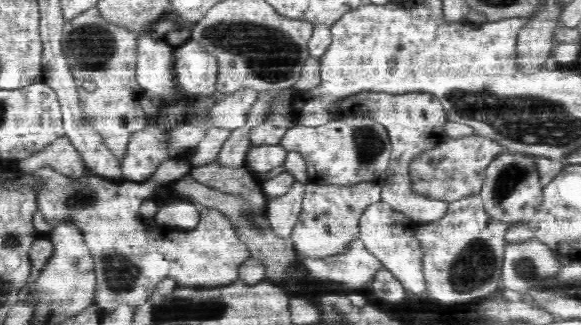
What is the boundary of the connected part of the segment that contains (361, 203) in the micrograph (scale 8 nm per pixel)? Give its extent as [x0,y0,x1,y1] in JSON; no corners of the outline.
[289,182,381,258]

